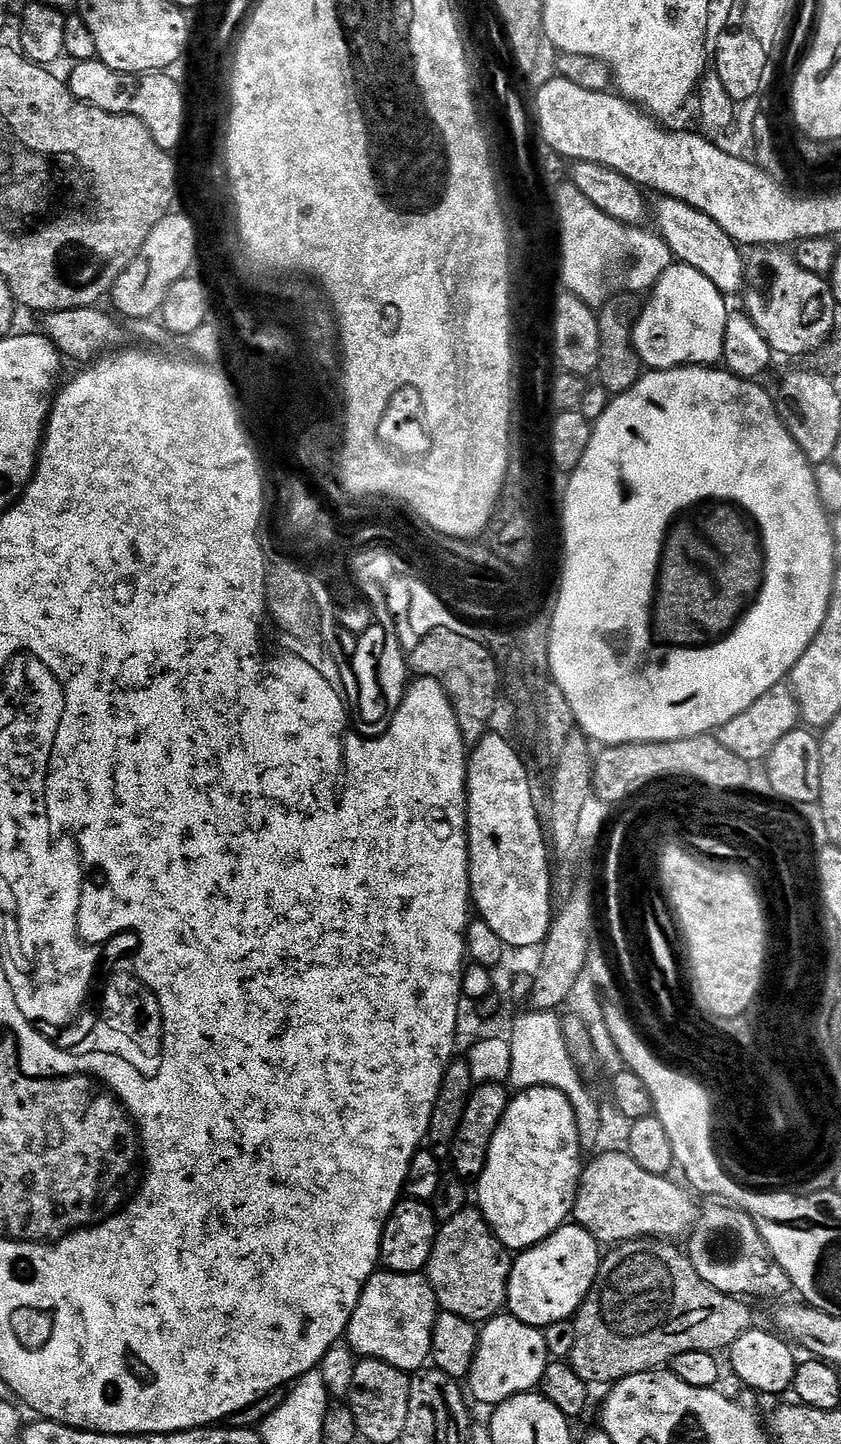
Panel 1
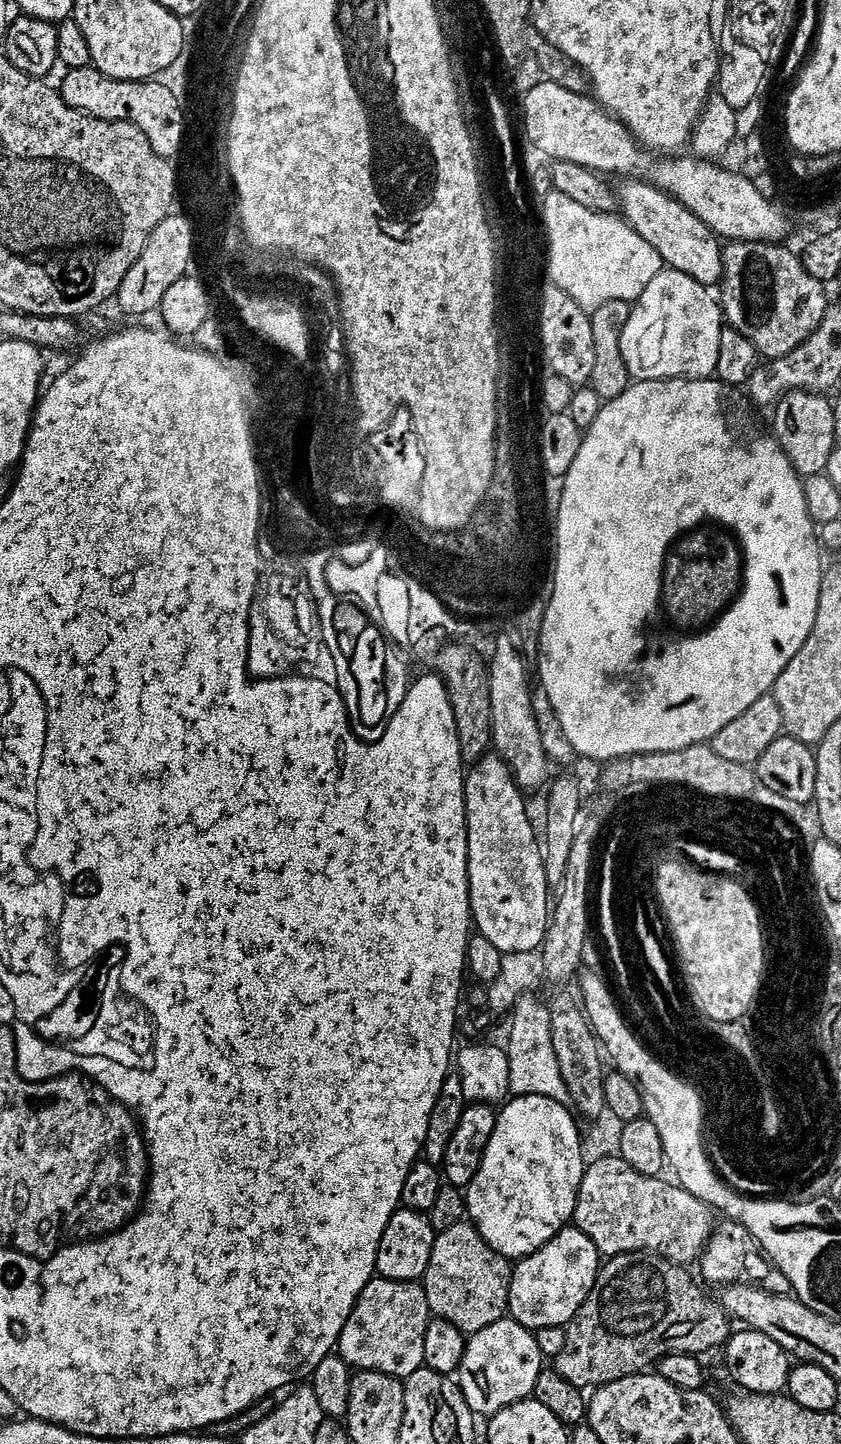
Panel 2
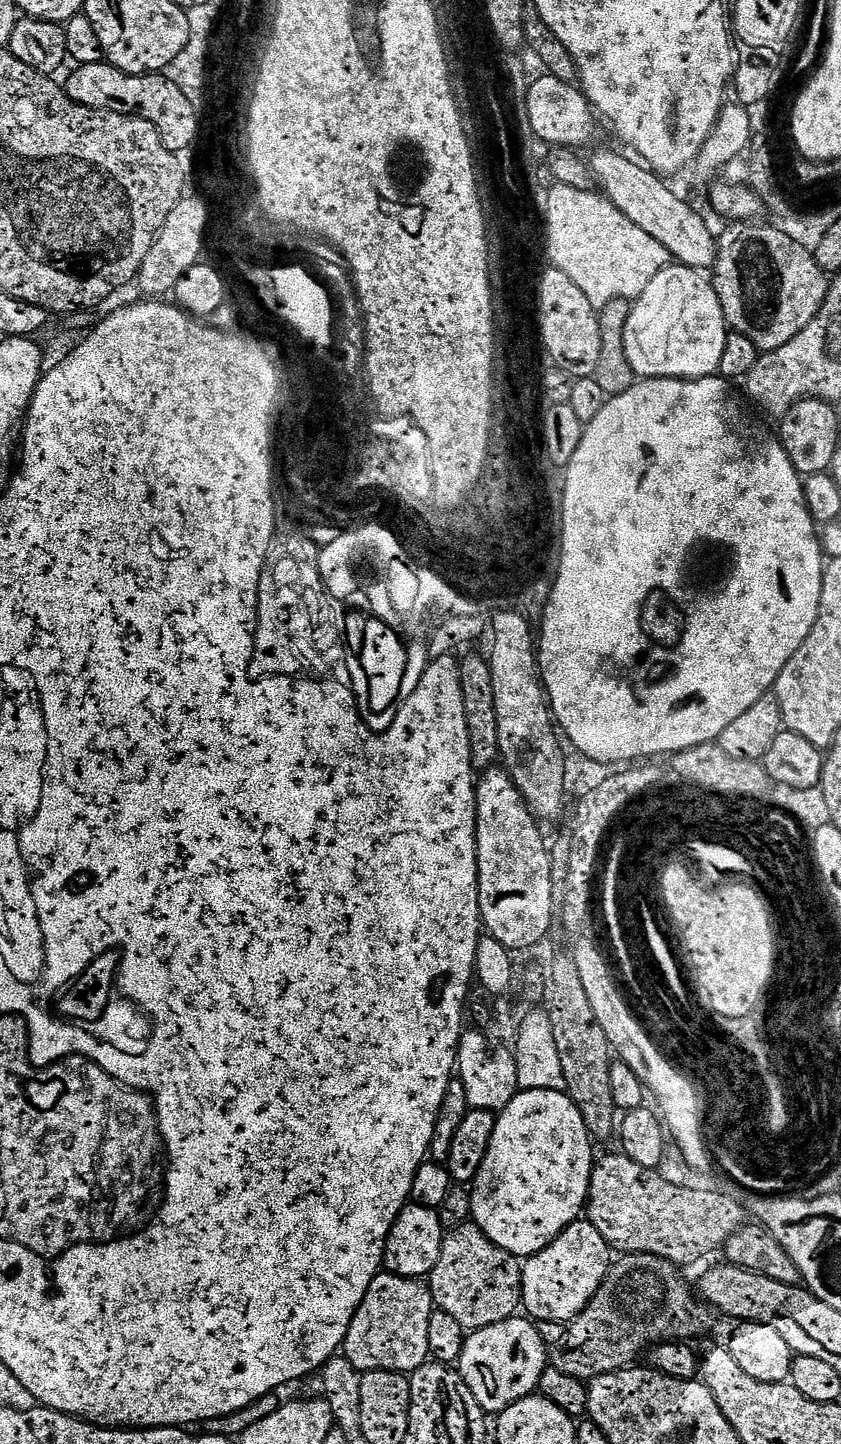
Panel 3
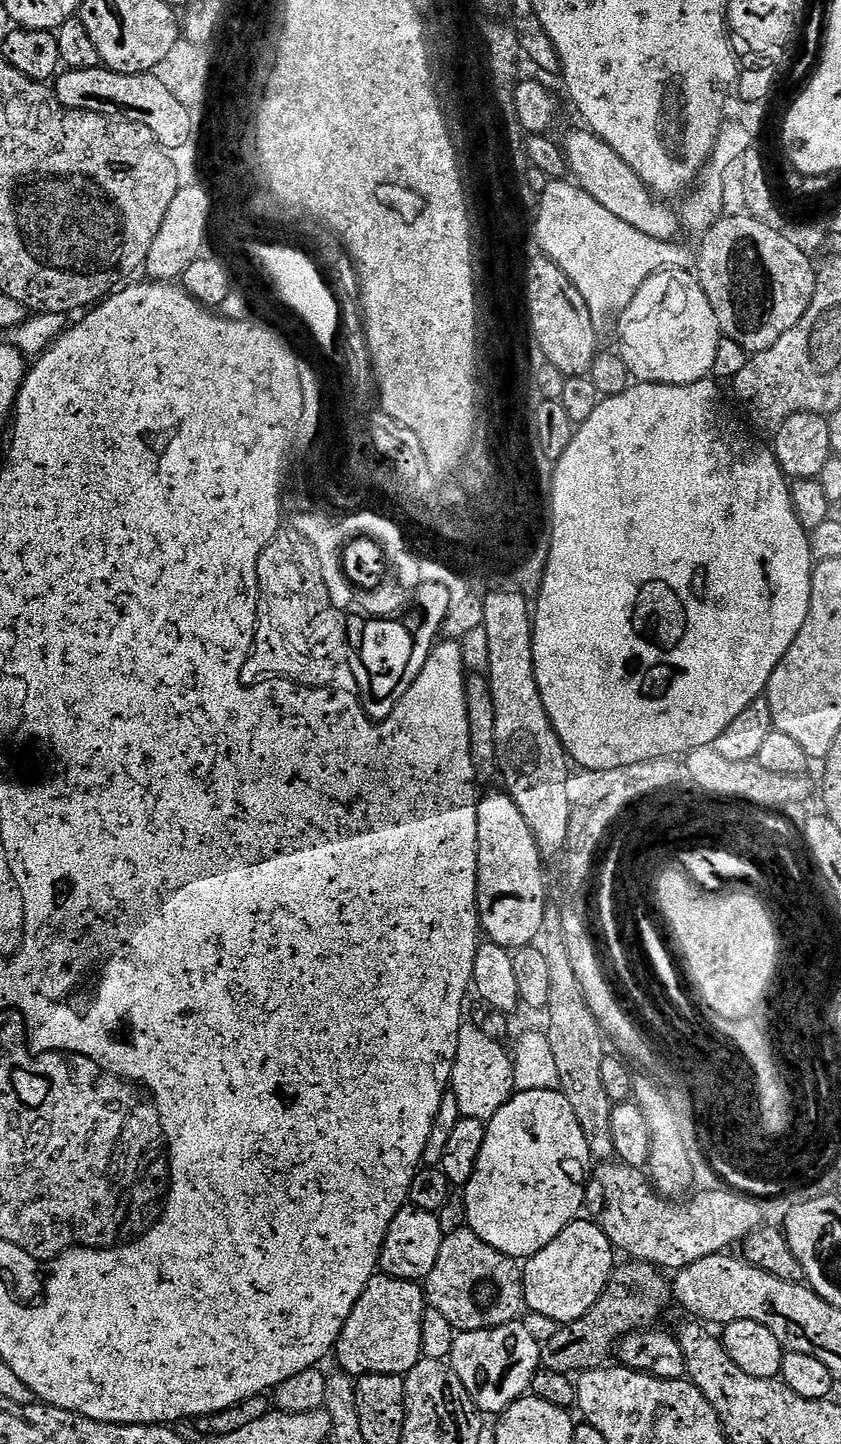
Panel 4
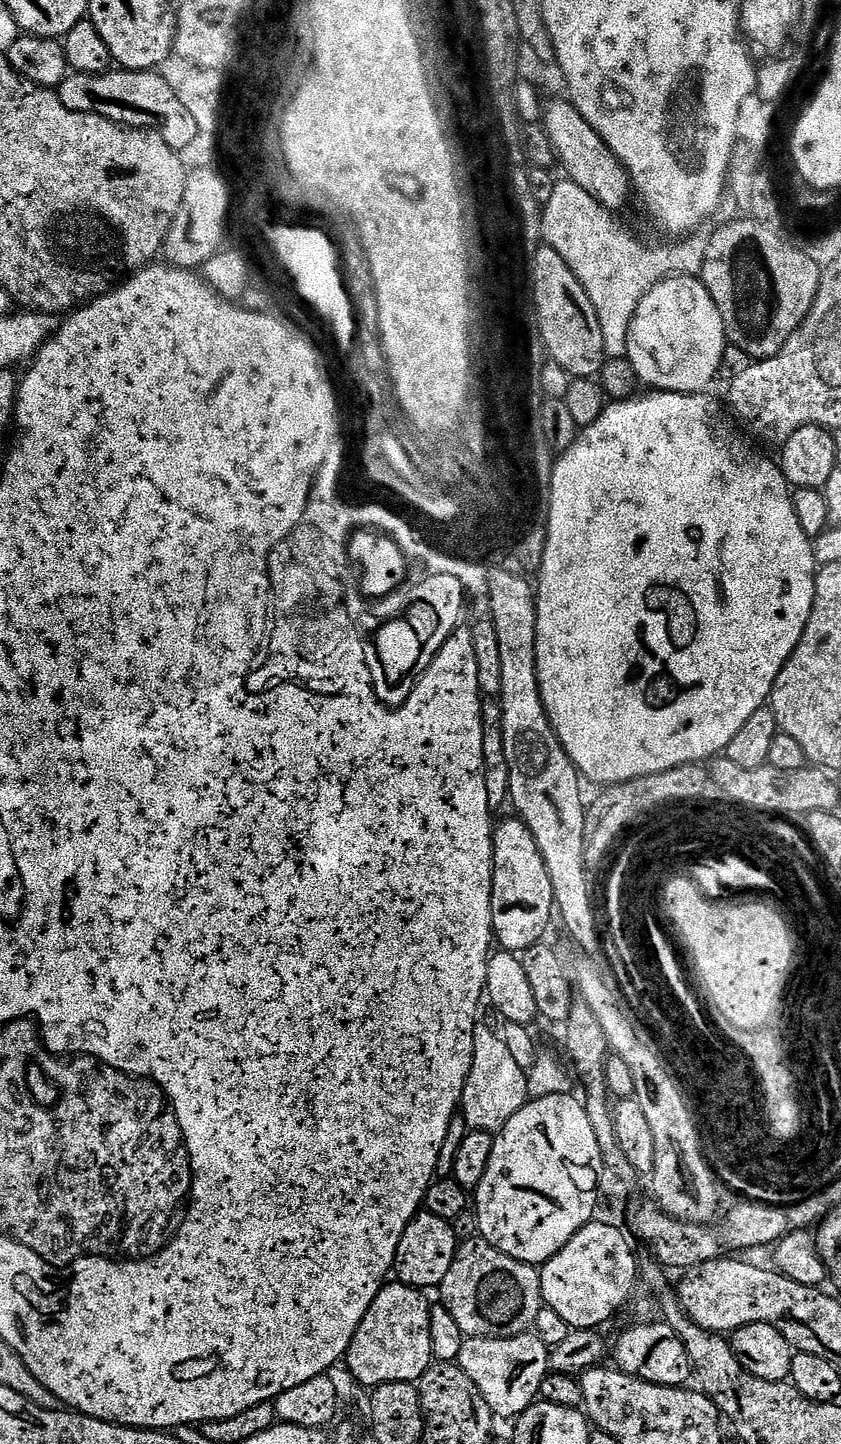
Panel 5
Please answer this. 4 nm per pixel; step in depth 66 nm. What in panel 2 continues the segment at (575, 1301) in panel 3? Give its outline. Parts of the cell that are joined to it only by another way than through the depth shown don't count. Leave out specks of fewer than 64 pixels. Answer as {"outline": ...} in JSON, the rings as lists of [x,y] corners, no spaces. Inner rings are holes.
{"outline":[[[565,1226],[553,1240],[543,1244],[530,1256],[525,1256],[511,1273],[510,1304],[515,1319],[533,1330],[571,1325],[576,1313],[588,1300],[597,1276],[602,1272],[602,1260],[595,1241],[579,1226]]]}

